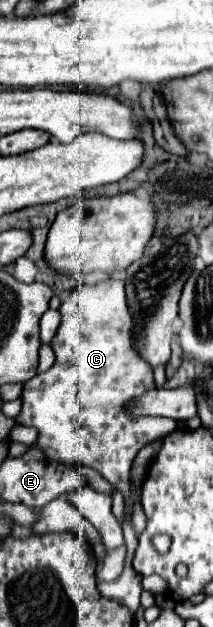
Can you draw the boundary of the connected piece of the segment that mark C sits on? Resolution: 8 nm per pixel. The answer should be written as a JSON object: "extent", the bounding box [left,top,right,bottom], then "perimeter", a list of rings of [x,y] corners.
{"extent":[16,280,176,510],"perimeter":[[[102,280],[98,284],[78,284],[74,288],[74,292],[70,294],[68,300],[62,302],[62,308],[60,308],[60,314],[62,314],[62,324],[58,328],[58,334],[54,336],[52,340],[52,350],[54,350],[54,356],[56,356],[56,362],[54,366],[44,372],[44,374],[38,374],[34,376],[32,380],[28,380],[24,384],[24,392],[22,392],[22,412],[20,416],[16,418],[16,423],[18,425],[23,425],[26,427],[34,427],[38,430],[38,446],[42,448],[42,452],[50,458],[50,460],[58,460],[58,462],[70,462],[70,464],[82,464],[82,466],[90,466],[94,470],[98,470],[116,490],[122,492],[124,496],[124,508],[130,510],[132,504],[130,504],[130,466],[132,466],[132,460],[134,456],[138,454],[140,448],[144,448],[146,444],[166,436],[168,432],[176,430],[176,422],[172,418],[158,418],[158,416],[130,416],[128,414],[128,408],[148,390],[156,388],[154,386],[154,374],[152,374],[152,368],[148,368],[148,364],[144,364],[144,360],[140,360],[140,354],[136,352],[136,348],[132,348],[132,314],[128,312],[128,302],[126,302],[126,292],[124,292],[124,282],[122,280]]]}

